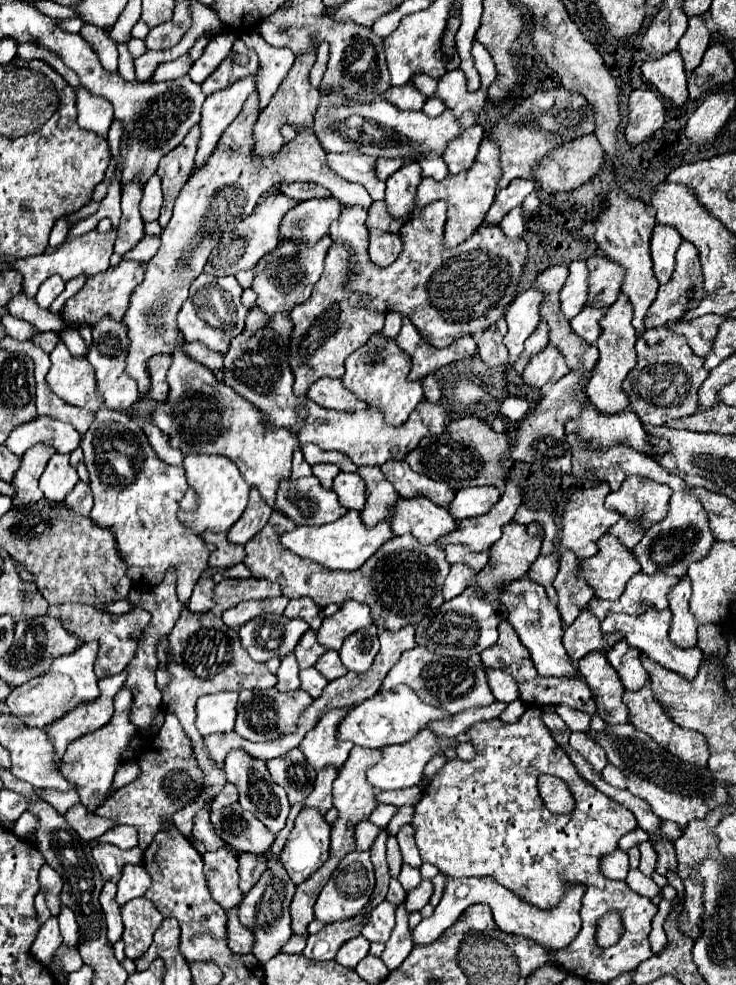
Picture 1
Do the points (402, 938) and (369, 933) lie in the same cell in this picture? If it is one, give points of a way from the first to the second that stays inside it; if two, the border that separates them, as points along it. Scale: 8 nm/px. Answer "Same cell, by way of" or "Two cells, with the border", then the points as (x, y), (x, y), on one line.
Two cells, with the border (385, 943), (390, 939), (393, 929), (395, 928), (397, 907)

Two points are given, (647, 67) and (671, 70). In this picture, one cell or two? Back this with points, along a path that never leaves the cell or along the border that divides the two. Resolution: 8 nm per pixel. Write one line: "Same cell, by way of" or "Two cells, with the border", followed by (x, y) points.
Same cell, by way of (659, 67)

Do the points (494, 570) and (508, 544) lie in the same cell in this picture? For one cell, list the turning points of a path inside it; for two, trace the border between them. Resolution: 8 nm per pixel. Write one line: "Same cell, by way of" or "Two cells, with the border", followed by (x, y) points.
Same cell, by way of (500, 559)

